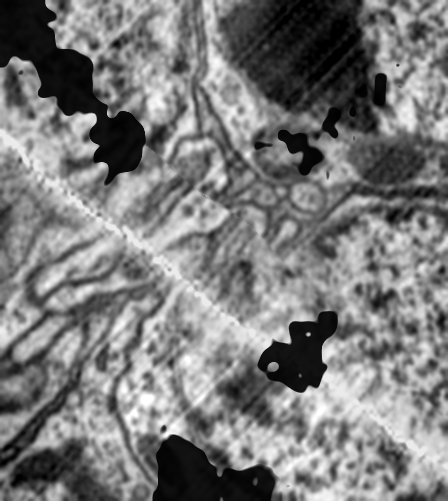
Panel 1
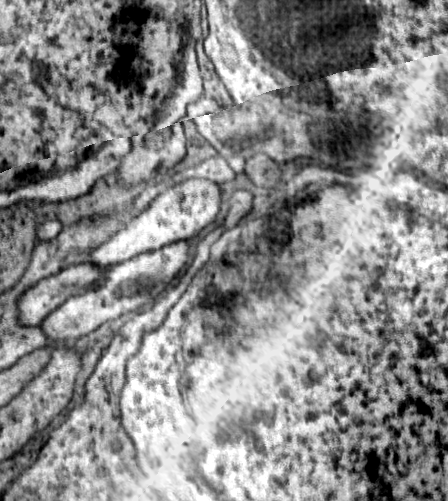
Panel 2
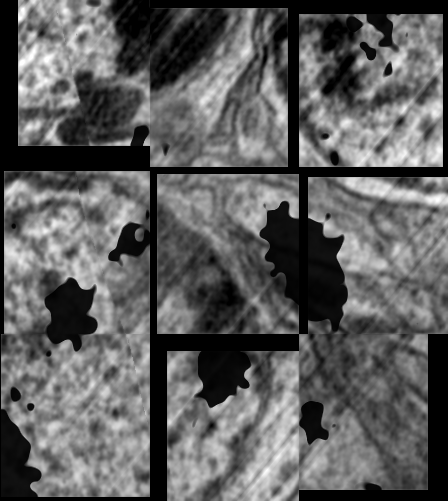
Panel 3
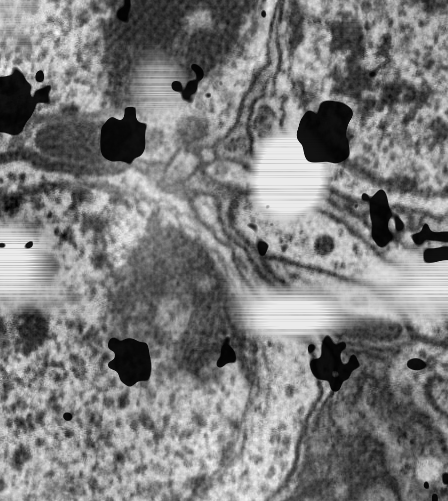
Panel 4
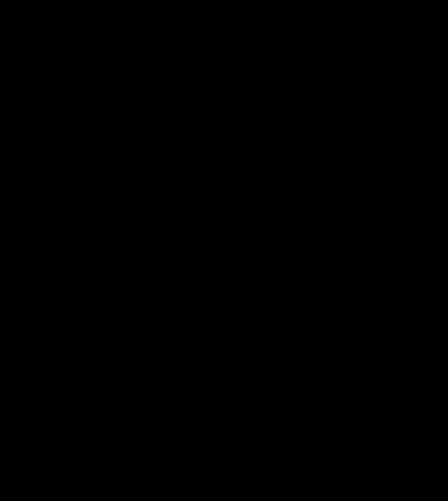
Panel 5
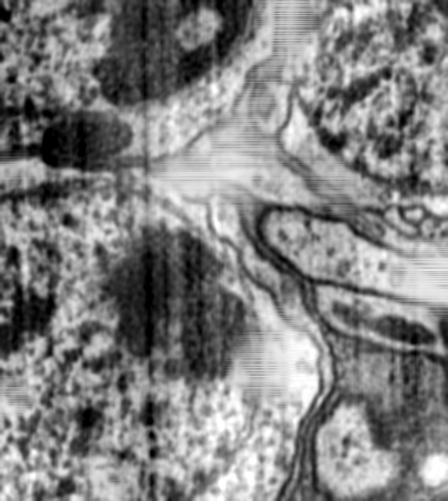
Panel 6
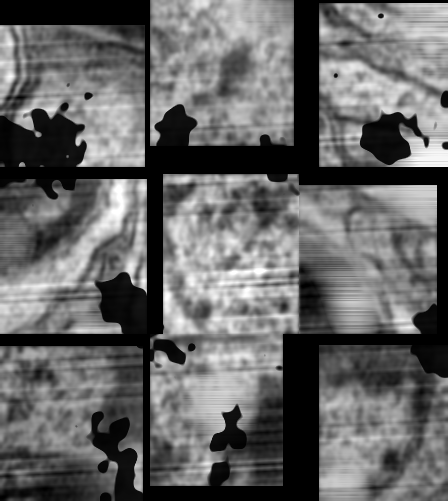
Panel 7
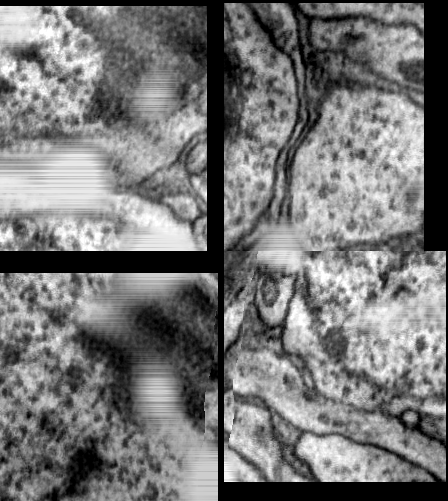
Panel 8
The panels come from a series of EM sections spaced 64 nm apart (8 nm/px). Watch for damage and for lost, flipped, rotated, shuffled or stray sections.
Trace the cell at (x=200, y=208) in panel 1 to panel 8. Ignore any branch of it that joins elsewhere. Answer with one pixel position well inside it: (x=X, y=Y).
(x=346, y=469)

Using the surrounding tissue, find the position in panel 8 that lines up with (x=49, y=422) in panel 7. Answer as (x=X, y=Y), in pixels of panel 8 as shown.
(x=36, y=102)

